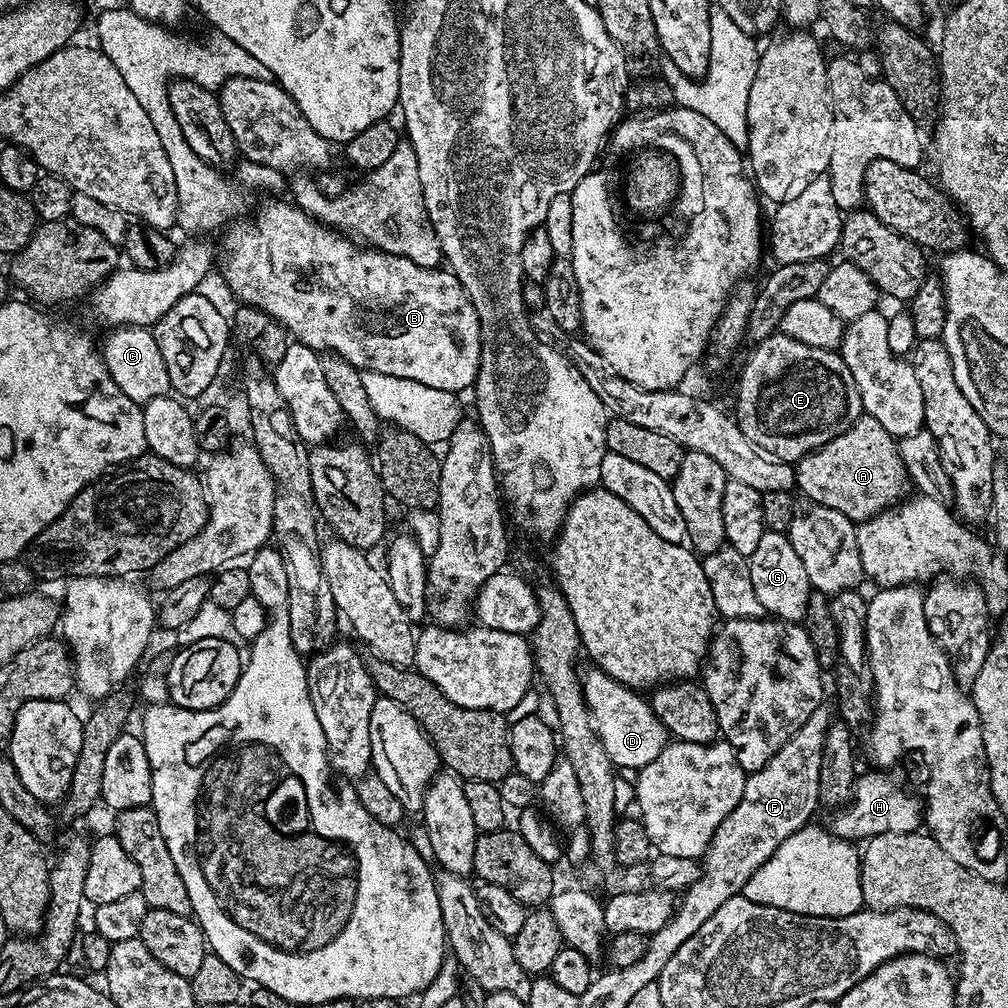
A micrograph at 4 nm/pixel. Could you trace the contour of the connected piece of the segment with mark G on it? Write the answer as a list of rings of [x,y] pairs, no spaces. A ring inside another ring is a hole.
[[[765,531],[762,542],[758,542],[754,554],[748,557],[748,565],[750,582],[754,582],[754,594],[758,594],[758,602],[762,602],[765,613],[778,620],[803,621],[808,596],[814,589],[806,578],[806,566],[802,558],[798,558],[794,546],[790,546],[787,535]]]

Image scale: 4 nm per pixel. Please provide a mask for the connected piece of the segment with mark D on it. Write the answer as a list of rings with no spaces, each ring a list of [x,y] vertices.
[[[592,666],[589,669],[589,672],[585,671],[582,676],[584,700],[588,703],[588,710],[592,714],[592,723],[596,726],[596,733],[606,754],[617,769],[633,768],[633,770],[639,770],[645,768],[650,762],[654,762],[654,758],[658,758],[658,754],[662,754],[664,747],[669,744],[670,737],[666,726],[662,726],[662,722],[658,722],[651,703],[645,697],[643,700],[640,697],[643,695],[637,689],[628,688],[622,682],[610,678],[610,674],[606,674],[600,668]]]

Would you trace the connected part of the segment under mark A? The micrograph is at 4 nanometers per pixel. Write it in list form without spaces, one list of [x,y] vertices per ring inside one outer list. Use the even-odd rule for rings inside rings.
[[[861,414],[856,419],[854,426],[838,438],[826,442],[818,450],[806,454],[801,460],[795,461],[796,488],[804,491],[812,499],[813,505],[830,510],[838,510],[846,514],[854,522],[868,520],[872,516],[877,516],[879,512],[887,512],[889,508],[901,503],[905,499],[904,491],[910,488],[910,479],[906,466],[899,456],[899,446],[897,437],[891,436],[886,429],[878,422],[878,418]]]

